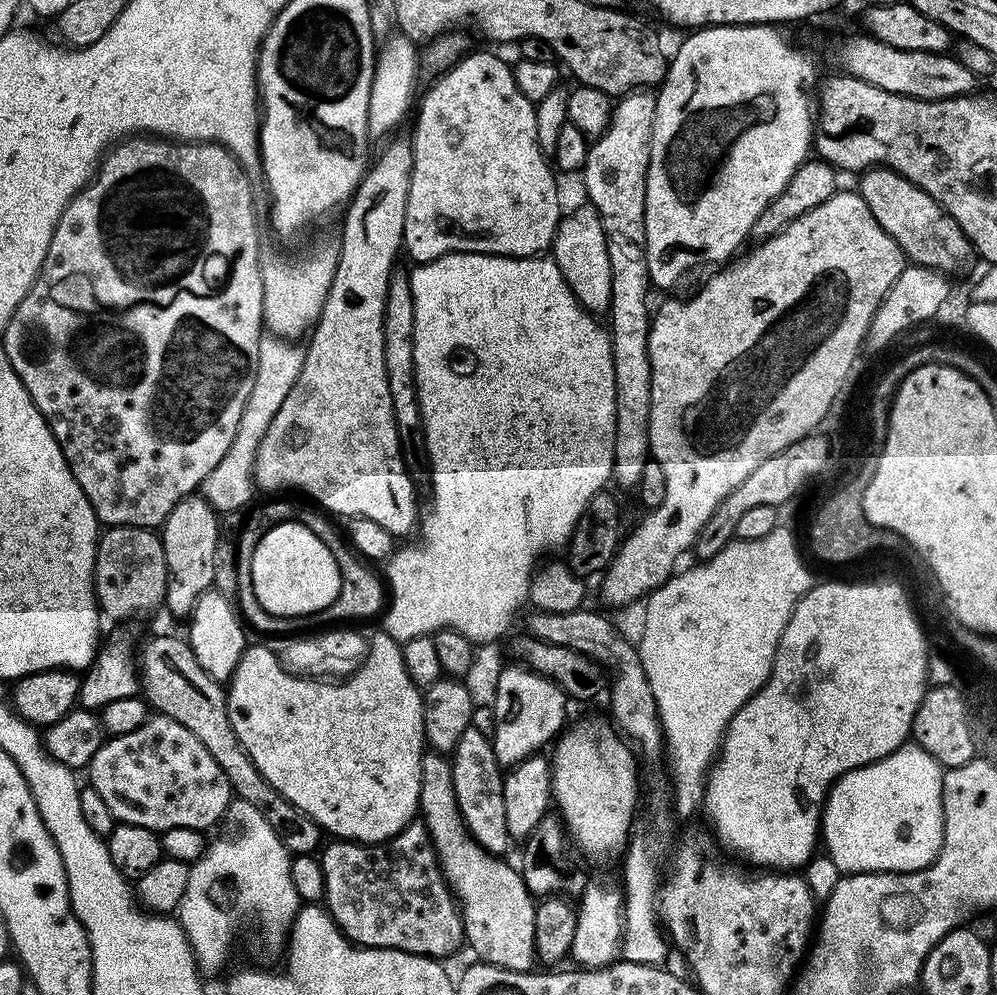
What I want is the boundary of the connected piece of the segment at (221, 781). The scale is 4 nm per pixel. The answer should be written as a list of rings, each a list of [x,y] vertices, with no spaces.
[[[150,718],[138,730],[105,739],[89,762],[87,783],[110,806],[117,822],[146,826],[162,834],[174,826],[209,830],[224,816],[234,793],[222,766],[210,758],[210,750],[182,726],[167,718]]]

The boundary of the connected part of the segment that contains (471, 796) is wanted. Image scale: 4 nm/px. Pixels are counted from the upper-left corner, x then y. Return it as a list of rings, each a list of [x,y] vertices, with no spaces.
[[[470,727],[462,733],[462,738],[458,738],[458,746],[450,754],[450,759],[454,774],[454,794],[470,834],[488,852],[504,854],[510,845],[502,799],[504,772],[494,754],[492,741],[486,738],[486,734]]]

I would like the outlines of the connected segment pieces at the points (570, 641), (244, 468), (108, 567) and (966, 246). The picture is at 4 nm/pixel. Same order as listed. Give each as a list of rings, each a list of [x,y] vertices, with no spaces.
[[[581,606],[566,614],[533,611],[528,620],[527,635],[542,642],[550,642],[554,646],[566,646],[570,650],[578,650],[597,660],[601,668],[610,673],[610,692],[612,688],[612,717],[621,736],[627,738],[641,753],[645,752],[650,759],[661,759],[665,751],[664,732],[660,728],[658,706],[654,702],[654,690],[650,690],[650,682],[642,670],[640,654],[635,643],[632,644],[603,616],[600,612],[587,612]]]
[[[271,334],[261,335],[258,342],[258,370],[254,374],[254,390],[250,390],[250,398],[246,398],[246,410],[242,410],[242,419],[238,422],[238,430],[234,430],[234,442],[230,442],[230,450],[222,457],[222,462],[206,474],[202,485],[202,495],[208,505],[218,514],[236,512],[239,508],[247,509],[253,503],[253,472],[255,455],[258,446],[270,430],[270,422],[274,422],[274,414],[278,414],[278,406],[286,402],[286,394],[290,394],[290,386],[298,382],[298,374],[302,370],[304,348],[288,338]]]
[[[112,526],[108,532],[96,541],[96,569],[92,579],[96,582],[96,603],[103,615],[108,616],[112,622],[132,622],[135,616],[143,612],[152,612],[158,609],[164,602],[164,591],[168,585],[168,571],[166,570],[166,554],[155,531],[146,528],[125,528],[123,526]]]
[[[870,168],[866,172],[859,173],[858,191],[860,197],[870,206],[870,214],[874,214],[874,222],[898,242],[898,246],[904,252],[905,257],[913,265],[922,268],[935,268],[949,278],[960,276],[972,263],[977,263],[978,257],[970,238],[945,214],[943,208],[926,194],[918,186],[914,186],[906,178],[902,178],[894,170],[889,168]]]

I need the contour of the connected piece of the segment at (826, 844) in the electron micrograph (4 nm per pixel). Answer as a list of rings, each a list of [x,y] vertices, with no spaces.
[[[909,742],[878,762],[850,770],[836,779],[822,805],[822,848],[842,874],[917,872],[929,868],[944,841],[942,786],[945,769],[918,743]]]

